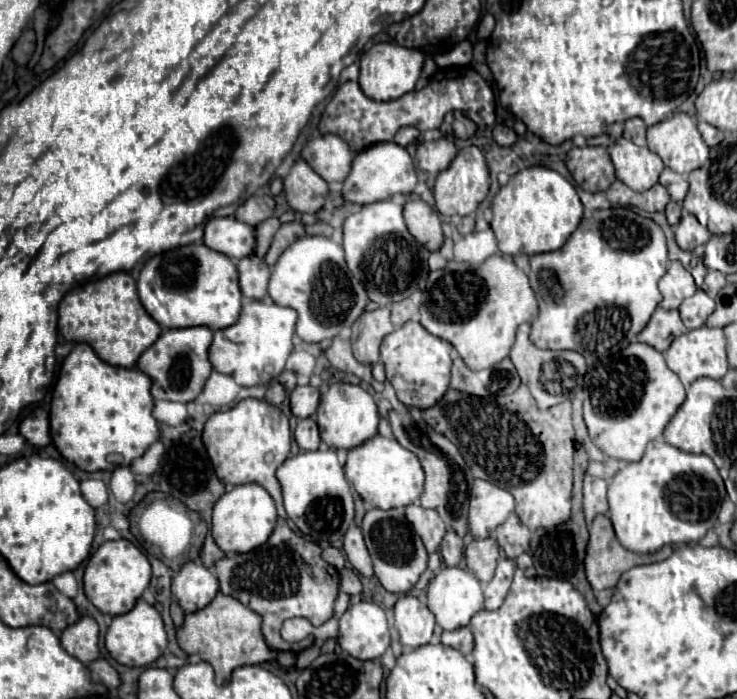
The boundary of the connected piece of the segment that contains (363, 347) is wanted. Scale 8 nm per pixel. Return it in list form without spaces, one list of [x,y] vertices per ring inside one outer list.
[[[389,308],[363,312],[359,320],[353,324],[353,334],[351,334],[351,348],[355,360],[371,366],[377,364],[379,344],[389,332],[393,332],[393,324],[389,320]]]

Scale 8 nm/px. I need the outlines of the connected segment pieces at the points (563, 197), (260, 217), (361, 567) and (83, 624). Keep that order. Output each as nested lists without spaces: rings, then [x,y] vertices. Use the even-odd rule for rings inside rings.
[[[531,166],[531,168],[517,172],[515,176],[511,176],[509,182],[505,186],[501,186],[499,194],[493,198],[491,210],[493,210],[491,230],[495,232],[499,250],[509,256],[517,256],[517,254],[533,256],[533,254],[541,254],[541,252],[559,250],[583,218],[583,204],[577,196],[577,190],[573,188],[573,184],[567,182],[559,172],[545,168],[545,166]]]
[[[253,194],[251,198],[247,198],[235,212],[235,218],[245,222],[245,224],[251,224],[251,226],[257,226],[259,222],[267,220],[269,216],[273,216],[273,210],[275,210],[275,200],[269,196],[269,194]]]
[[[351,526],[343,538],[343,546],[345,546],[345,554],[349,558],[349,562],[353,564],[353,568],[357,572],[361,572],[363,576],[373,576],[373,566],[371,566],[371,558],[367,552],[367,546],[363,542],[363,534],[359,526]]]
[[[81,616],[75,624],[67,626],[59,634],[59,640],[65,652],[75,656],[83,664],[89,664],[91,660],[99,658],[99,646],[97,646],[99,628],[97,628],[97,622],[89,616]]]

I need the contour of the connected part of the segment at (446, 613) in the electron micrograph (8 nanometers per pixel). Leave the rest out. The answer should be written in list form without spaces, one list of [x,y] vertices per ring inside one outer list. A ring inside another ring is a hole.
[[[459,566],[445,568],[439,574],[435,574],[427,586],[427,606],[435,614],[437,624],[443,630],[455,630],[467,626],[471,616],[483,608],[481,582],[467,568],[459,568]]]

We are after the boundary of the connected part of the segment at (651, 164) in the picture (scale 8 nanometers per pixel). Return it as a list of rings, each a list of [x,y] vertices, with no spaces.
[[[619,138],[613,148],[609,148],[617,178],[625,182],[635,192],[645,192],[653,188],[663,172],[663,160],[653,154],[647,146],[637,146],[627,138]]]

